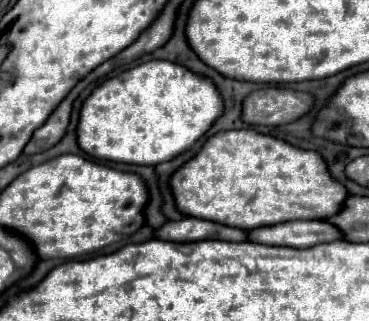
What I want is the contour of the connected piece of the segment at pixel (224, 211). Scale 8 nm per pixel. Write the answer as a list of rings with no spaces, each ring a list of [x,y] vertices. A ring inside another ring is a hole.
[[[228,130],[210,136],[192,160],[174,170],[170,190],[182,214],[240,230],[288,220],[324,220],[336,214],[346,198],[346,190],[332,180],[320,154],[256,134],[256,130]]]

